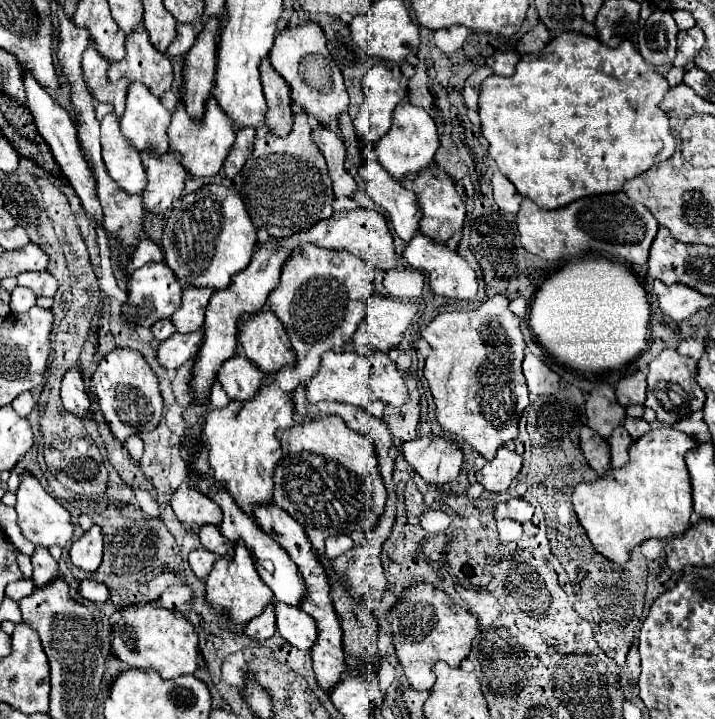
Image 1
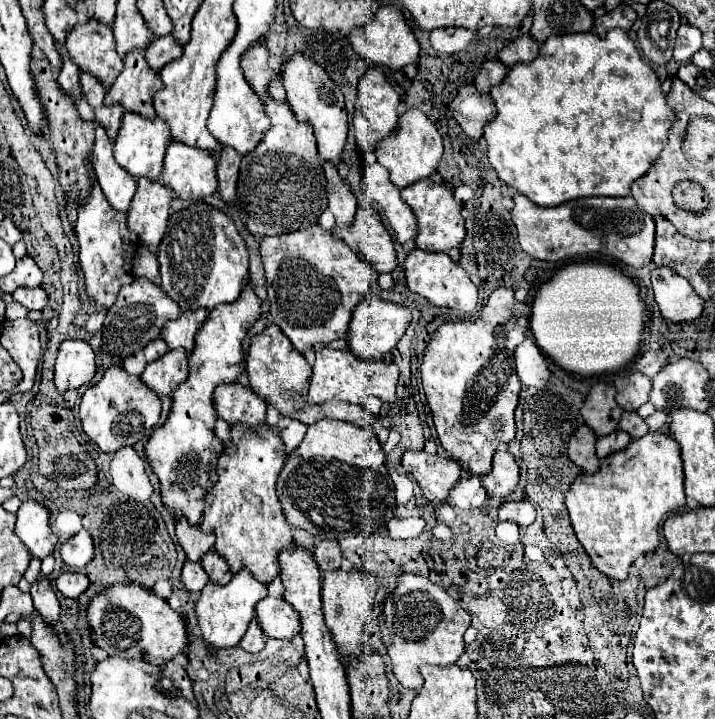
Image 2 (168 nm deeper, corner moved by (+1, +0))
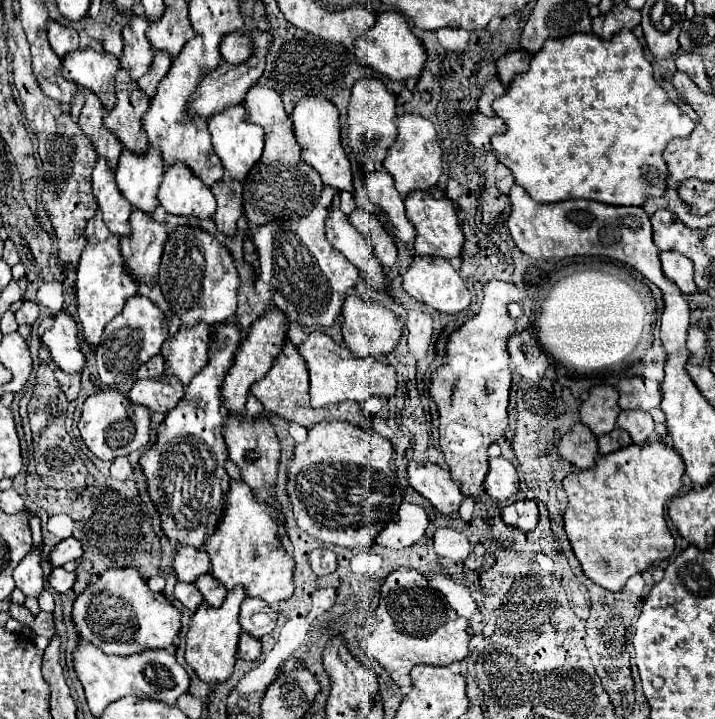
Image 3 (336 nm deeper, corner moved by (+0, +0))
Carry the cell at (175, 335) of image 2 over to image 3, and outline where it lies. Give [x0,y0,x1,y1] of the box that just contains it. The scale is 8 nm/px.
[161,323,211,387]

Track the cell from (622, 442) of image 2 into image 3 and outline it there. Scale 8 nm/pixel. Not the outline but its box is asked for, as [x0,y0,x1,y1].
[597,429,631,455]

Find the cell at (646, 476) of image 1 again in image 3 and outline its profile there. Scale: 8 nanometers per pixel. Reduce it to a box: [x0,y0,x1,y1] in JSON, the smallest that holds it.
[563,441,683,591]

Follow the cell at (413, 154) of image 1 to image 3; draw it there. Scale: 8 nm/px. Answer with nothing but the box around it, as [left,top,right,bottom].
[383,115,443,199]

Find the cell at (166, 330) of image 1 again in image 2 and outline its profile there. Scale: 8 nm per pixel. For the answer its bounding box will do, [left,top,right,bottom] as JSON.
[144,339,168,361]

